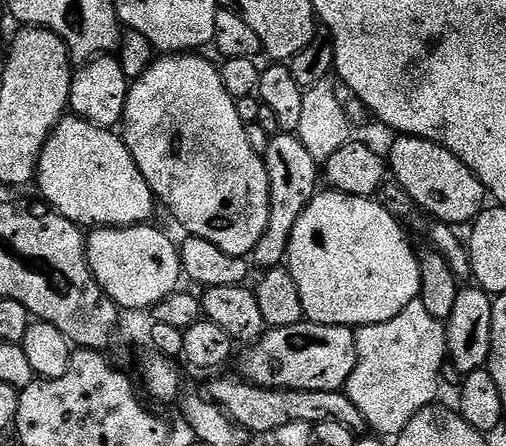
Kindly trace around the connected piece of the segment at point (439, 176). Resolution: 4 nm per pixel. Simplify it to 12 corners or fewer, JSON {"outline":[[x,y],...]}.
{"outline":[[399,136],[389,174],[452,228],[485,209],[481,180],[453,152]]}

